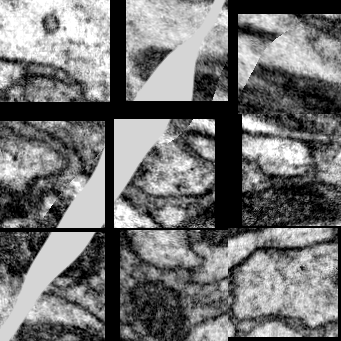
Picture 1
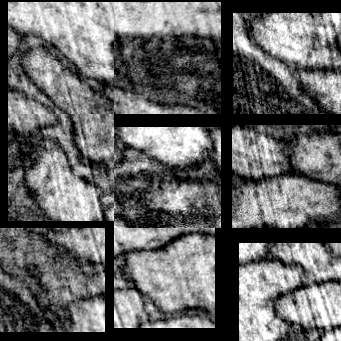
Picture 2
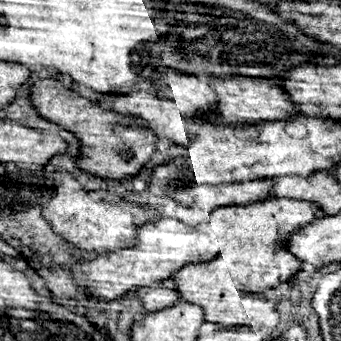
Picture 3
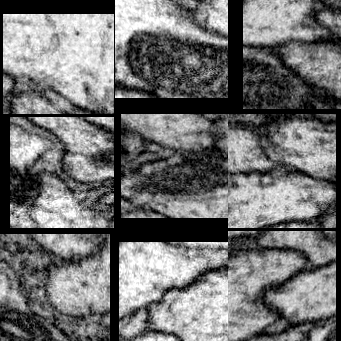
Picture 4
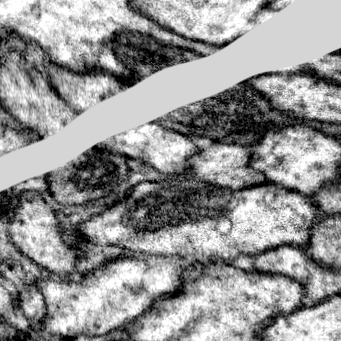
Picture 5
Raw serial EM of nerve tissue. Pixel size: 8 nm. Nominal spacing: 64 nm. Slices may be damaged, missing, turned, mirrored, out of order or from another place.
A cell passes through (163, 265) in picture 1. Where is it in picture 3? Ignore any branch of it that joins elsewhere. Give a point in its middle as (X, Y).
(89, 225)

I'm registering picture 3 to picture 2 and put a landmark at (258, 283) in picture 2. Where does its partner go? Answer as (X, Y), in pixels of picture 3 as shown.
(276, 224)

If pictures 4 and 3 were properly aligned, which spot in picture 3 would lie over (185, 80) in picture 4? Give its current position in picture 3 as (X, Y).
(173, 44)

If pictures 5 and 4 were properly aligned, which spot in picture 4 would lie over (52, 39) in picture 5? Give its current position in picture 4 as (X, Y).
(64, 85)

